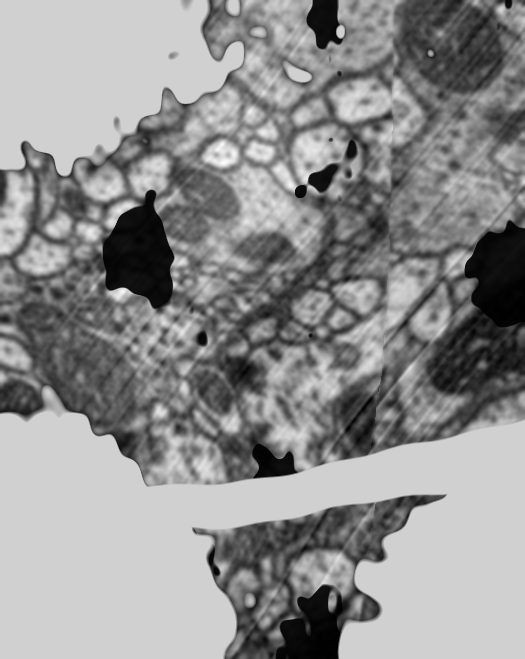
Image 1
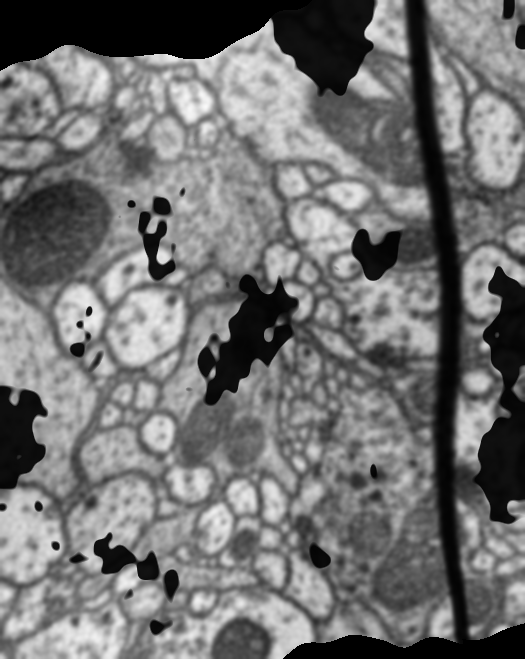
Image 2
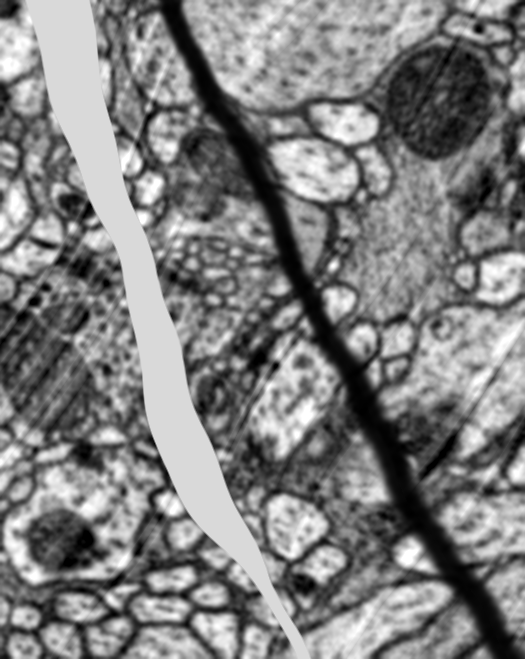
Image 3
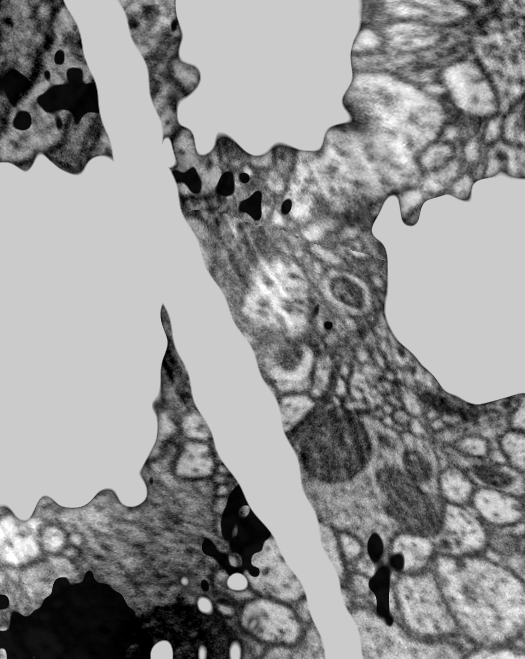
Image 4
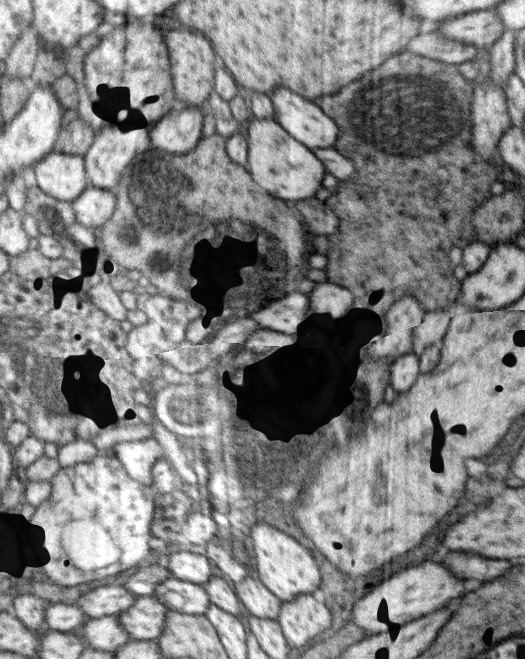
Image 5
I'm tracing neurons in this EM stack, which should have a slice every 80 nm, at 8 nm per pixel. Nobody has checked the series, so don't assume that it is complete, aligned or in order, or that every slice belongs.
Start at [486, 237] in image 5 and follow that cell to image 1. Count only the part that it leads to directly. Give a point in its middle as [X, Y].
[512, 156]

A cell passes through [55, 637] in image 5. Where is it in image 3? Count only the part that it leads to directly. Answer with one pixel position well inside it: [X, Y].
[24, 649]

